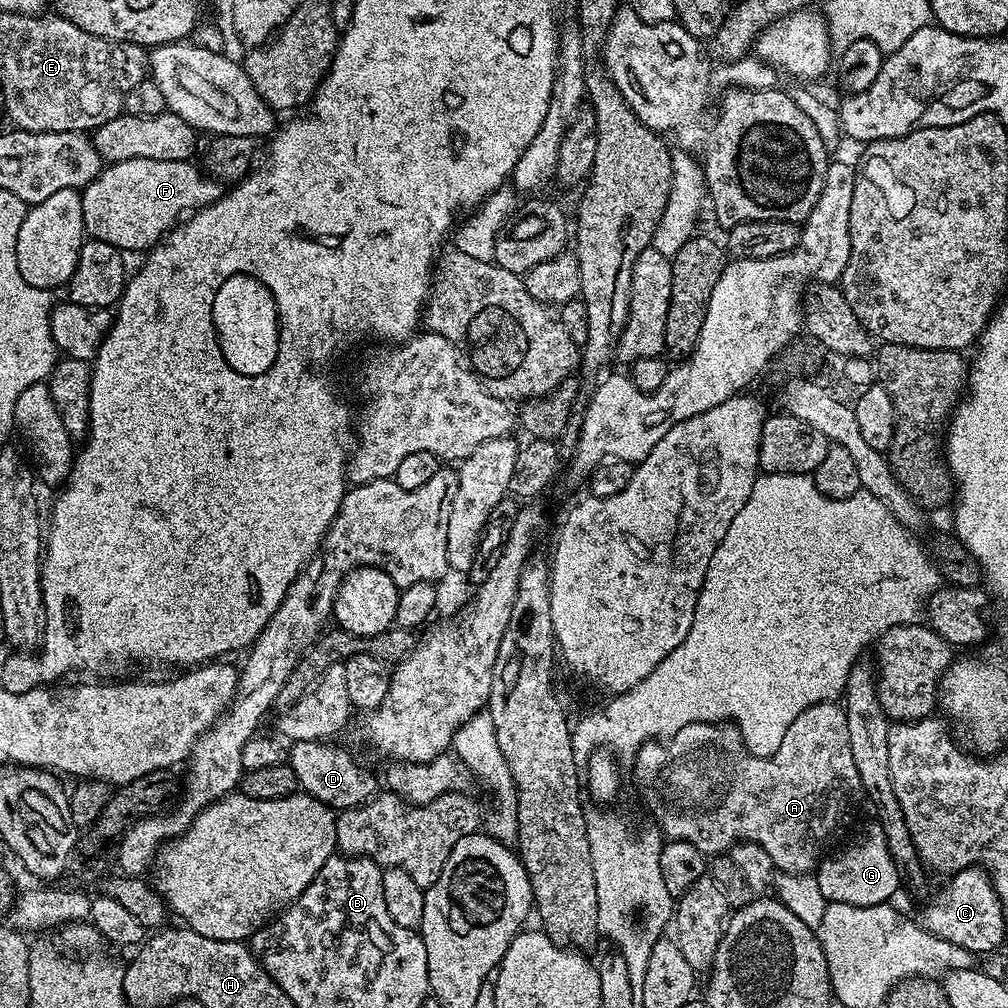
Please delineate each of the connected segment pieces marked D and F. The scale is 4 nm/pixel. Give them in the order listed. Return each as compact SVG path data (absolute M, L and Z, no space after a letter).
M298 740L291 745L287 763L292 765L296 783L307 795L334 810L355 810L377 795L376 780L356 765L354 757L334 749L323 740Z
M130 158L126 162L101 167L96 177L80 192L85 233L98 242L110 242L110 246L120 249L125 254L147 253L189 214L198 212L220 199L221 185L194 165L195 163L186 160Z

